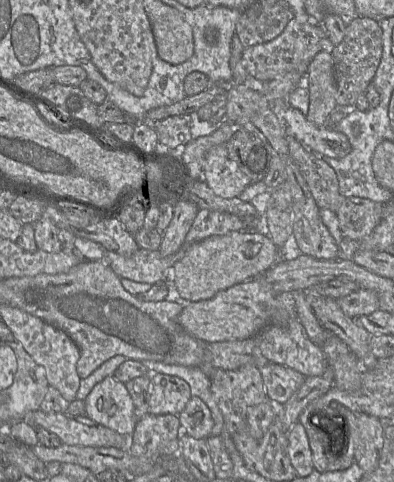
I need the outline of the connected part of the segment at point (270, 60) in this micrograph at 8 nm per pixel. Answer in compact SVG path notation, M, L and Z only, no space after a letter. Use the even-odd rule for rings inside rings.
M311 16L308 22L300 22L294 17L275 39L244 48L241 58L242 65L247 71L251 82L266 83L289 73L306 76L310 62L317 53L322 51L321 41L327 37L323 28L323 21L320 23L316 23L316 21Z

